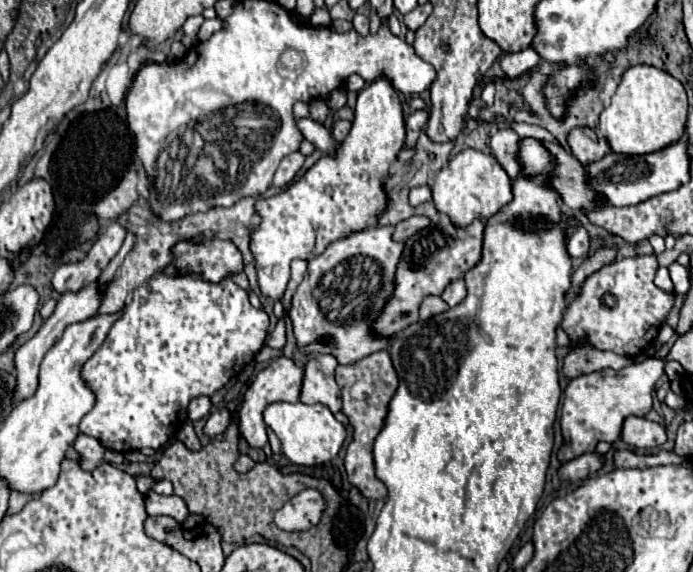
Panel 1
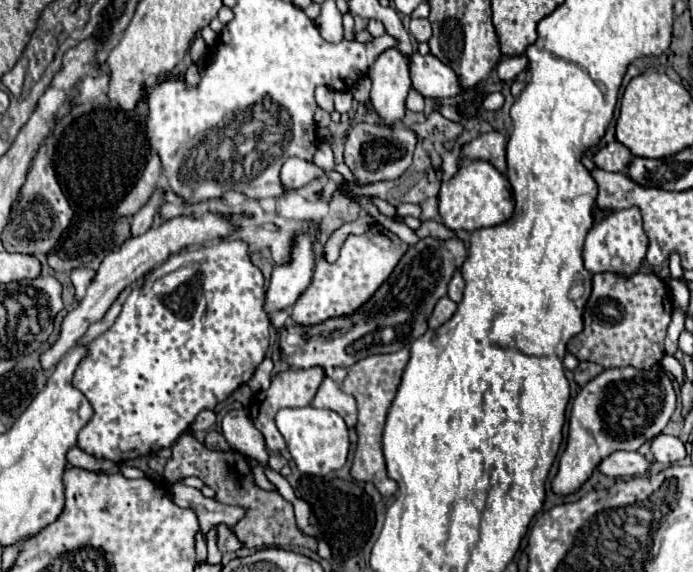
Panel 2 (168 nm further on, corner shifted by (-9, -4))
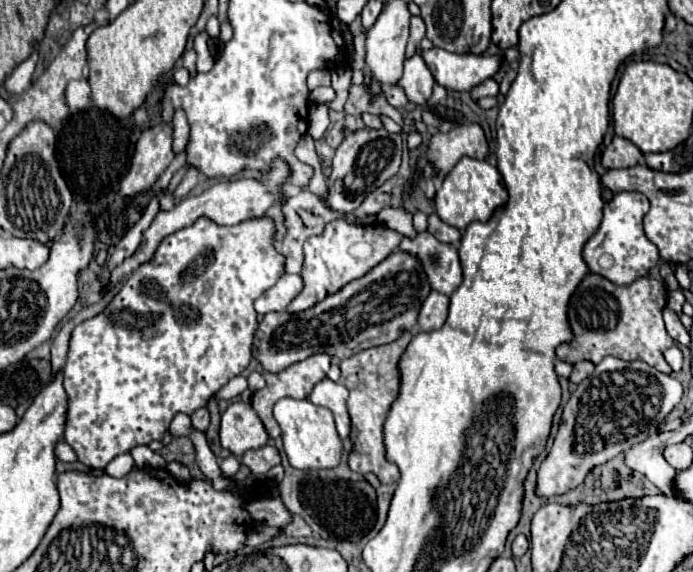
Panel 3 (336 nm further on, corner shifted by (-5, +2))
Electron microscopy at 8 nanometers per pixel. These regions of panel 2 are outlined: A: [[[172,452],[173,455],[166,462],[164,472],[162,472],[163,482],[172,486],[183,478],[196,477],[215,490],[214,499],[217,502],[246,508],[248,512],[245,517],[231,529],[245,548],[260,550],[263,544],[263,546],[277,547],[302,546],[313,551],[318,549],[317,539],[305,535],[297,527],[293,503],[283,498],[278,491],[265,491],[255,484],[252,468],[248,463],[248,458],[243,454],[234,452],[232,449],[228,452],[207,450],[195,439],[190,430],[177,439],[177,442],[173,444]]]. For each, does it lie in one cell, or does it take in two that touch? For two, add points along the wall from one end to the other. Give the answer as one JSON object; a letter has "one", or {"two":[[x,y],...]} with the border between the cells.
{"A":"one"}

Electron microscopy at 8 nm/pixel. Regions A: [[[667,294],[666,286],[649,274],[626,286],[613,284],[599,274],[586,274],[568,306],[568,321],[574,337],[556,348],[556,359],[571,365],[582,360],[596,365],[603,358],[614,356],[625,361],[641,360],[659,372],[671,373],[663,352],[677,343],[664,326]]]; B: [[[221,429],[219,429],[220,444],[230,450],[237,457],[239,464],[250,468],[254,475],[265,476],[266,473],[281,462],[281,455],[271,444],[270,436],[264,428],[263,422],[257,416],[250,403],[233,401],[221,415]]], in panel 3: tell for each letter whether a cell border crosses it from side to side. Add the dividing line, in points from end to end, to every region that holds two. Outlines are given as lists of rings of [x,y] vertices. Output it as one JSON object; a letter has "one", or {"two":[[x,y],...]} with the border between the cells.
{"A":"one","B":{"two":[[270,442],[255,449],[248,449],[239,459]]}}

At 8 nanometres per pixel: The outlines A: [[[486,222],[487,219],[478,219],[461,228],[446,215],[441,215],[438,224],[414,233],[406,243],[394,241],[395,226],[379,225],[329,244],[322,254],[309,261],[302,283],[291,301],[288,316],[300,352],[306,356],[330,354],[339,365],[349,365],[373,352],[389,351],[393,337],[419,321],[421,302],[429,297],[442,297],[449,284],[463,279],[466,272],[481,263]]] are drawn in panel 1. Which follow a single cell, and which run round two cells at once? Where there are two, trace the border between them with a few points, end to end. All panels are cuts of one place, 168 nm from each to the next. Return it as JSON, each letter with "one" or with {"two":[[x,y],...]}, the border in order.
{"A":{"two":[[405,243],[397,262],[392,295],[375,323],[375,328],[379,332],[392,337]]}}

